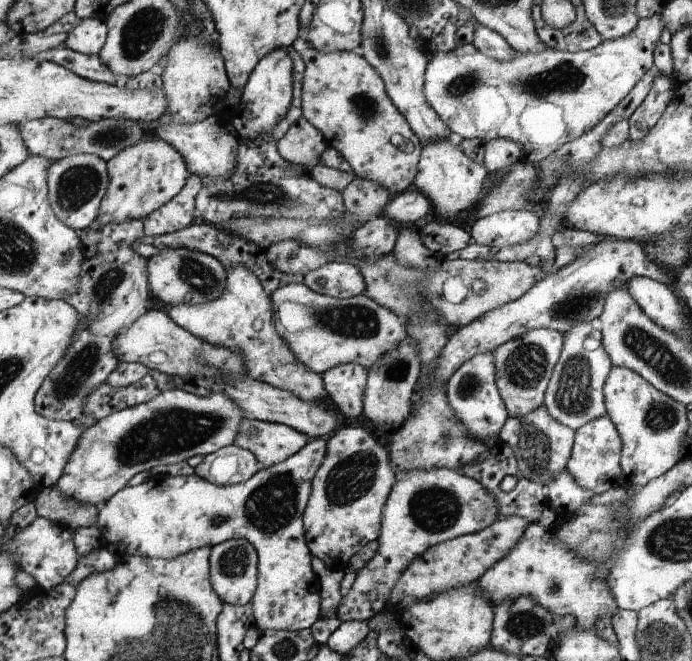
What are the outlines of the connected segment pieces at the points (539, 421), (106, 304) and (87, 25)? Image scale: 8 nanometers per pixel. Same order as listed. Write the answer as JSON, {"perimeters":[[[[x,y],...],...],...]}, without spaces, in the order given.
{"perimeters":[[[[539,407],[535,412],[525,416],[510,416],[499,436],[502,441],[513,448],[521,469],[521,476],[525,476],[533,482],[544,484],[547,488],[549,482],[557,474],[568,471],[568,462],[572,459],[576,430],[559,424],[559,420],[555,420],[549,414],[547,407]]],[[[144,221],[107,224],[101,230],[99,254],[83,263],[79,292],[66,300],[83,314],[77,336],[35,397],[37,412],[55,421],[76,422],[83,416],[85,400],[101,384],[108,382],[119,366],[113,342],[123,328],[131,326],[148,311],[147,304],[153,298],[149,286],[149,260],[133,250],[137,239],[146,235]]],[[[82,19],[67,35],[67,42],[59,48],[71,48],[88,55],[99,55],[108,38],[109,27],[106,20]]]]}

